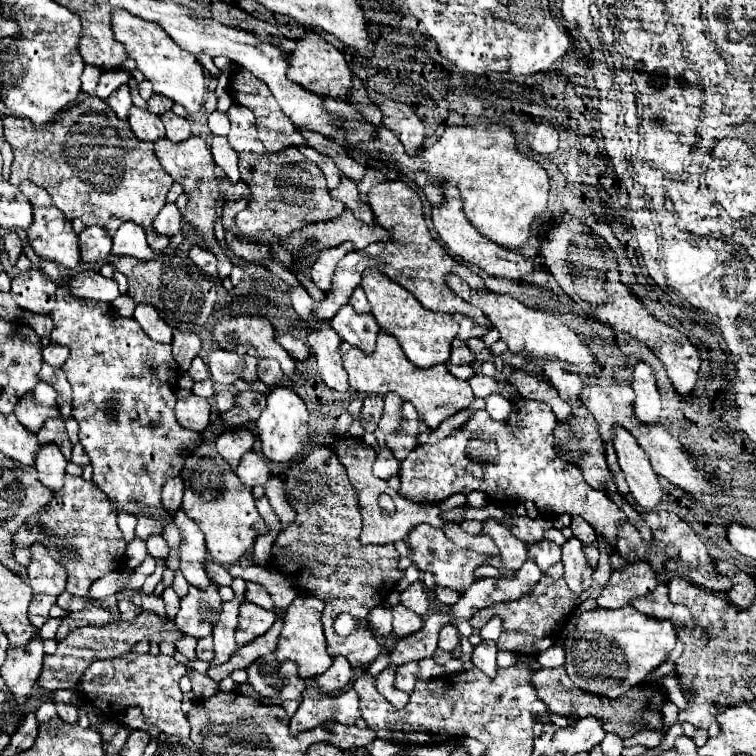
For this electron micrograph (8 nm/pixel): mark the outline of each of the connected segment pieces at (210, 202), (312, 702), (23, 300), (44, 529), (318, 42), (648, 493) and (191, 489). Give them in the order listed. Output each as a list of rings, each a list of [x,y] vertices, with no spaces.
[[[190,136],[190,140],[182,140],[180,144],[176,142],[170,142],[168,138],[160,138],[154,142],[154,152],[156,152],[156,158],[160,160],[160,164],[170,172],[170,176],[174,180],[178,180],[184,188],[184,192],[188,194],[188,206],[186,206],[186,222],[190,224],[190,228],[202,236],[202,240],[206,242],[206,248],[212,250],[218,258],[218,276],[224,280],[228,278],[230,270],[232,270],[232,264],[230,260],[222,254],[220,246],[218,246],[218,240],[214,236],[214,222],[216,222],[216,198],[222,196],[226,200],[230,198],[248,198],[248,188],[246,184],[242,182],[230,182],[228,178],[226,180],[218,180],[214,176],[214,158],[210,154],[210,146],[204,142],[204,138],[198,138],[198,136]]]
[[[348,686],[340,696],[324,696],[318,694],[316,688],[306,688],[302,692],[302,702],[290,720],[290,732],[312,730],[326,720],[350,726],[356,722],[356,718],[360,718],[358,704],[360,696],[356,696],[352,686]]]
[[[32,268],[12,280],[12,296],[22,310],[34,314],[48,314],[52,310],[56,284],[46,278],[40,270]]]
[[[64,476],[64,486],[46,504],[46,510],[30,516],[14,538],[16,548],[28,548],[32,542],[40,542],[48,548],[50,556],[58,560],[68,574],[66,592],[74,596],[86,596],[92,582],[108,572],[122,570],[126,542],[116,522],[116,508],[108,504],[108,498],[96,484],[86,482],[82,476]]]
[[[312,32],[296,40],[296,50],[290,52],[290,56],[288,56],[288,74],[286,76],[288,76],[288,80],[296,82],[298,86],[302,86],[306,90],[312,90],[314,94],[334,96],[334,98],[344,100],[348,94],[348,88],[350,88],[352,70],[350,70],[348,62],[344,60],[344,56],[336,50],[336,46]]]
[[[614,426],[612,444],[616,448],[618,462],[626,476],[630,494],[644,510],[652,510],[662,498],[662,488],[658,484],[656,472],[652,472],[644,450],[638,446],[634,436],[622,426]]]
[[[202,442],[198,450],[202,450],[200,456],[190,458],[194,464],[186,464],[182,468],[182,480],[186,482],[182,508],[204,532],[210,558],[218,564],[234,564],[250,552],[256,540],[256,526],[262,522],[262,518],[254,506],[252,488],[240,482],[234,470],[216,452],[216,446],[212,442]]]

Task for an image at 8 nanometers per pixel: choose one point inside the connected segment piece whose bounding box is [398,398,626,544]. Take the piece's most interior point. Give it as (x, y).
(517, 455)

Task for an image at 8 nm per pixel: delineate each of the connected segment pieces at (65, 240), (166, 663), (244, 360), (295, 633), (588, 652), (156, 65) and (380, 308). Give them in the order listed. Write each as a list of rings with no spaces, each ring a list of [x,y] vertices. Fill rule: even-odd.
[[[24,180],[24,184],[20,184],[20,192],[28,198],[28,202],[32,204],[32,210],[34,210],[34,220],[32,220],[30,228],[26,230],[28,244],[32,246],[32,250],[42,260],[54,260],[60,266],[76,268],[80,262],[80,254],[78,254],[78,234],[72,230],[72,222],[52,204],[52,198],[48,196],[48,192],[44,188]]]
[[[128,652],[120,658],[112,660],[96,660],[88,672],[84,672],[78,690],[82,696],[98,708],[108,718],[118,718],[128,706],[140,706],[144,714],[144,722],[156,726],[166,736],[190,736],[188,720],[180,708],[182,690],[178,688],[178,680],[186,674],[186,666],[176,662],[172,656],[152,654],[134,654]]]
[[[226,350],[210,352],[208,368],[210,368],[210,374],[214,376],[212,380],[220,384],[234,384],[240,378],[244,378],[246,382],[258,380],[256,358],[240,356],[236,352],[226,352]]]
[[[302,594],[302,596],[294,598],[294,602],[288,606],[288,610],[282,618],[284,628],[282,628],[282,634],[280,634],[280,640],[278,640],[276,660],[296,662],[298,674],[302,678],[314,678],[318,674],[324,674],[332,664],[332,660],[326,652],[326,640],[324,640],[324,630],[322,630],[322,622],[320,622],[322,610],[324,610],[322,600],[308,596],[308,594]]]
[[[596,608],[582,612],[576,632],[564,640],[566,672],[572,682],[588,694],[618,698],[626,690],[642,684],[642,680],[658,668],[676,644],[676,628],[670,620],[644,616],[636,608]]]
[[[116,8],[116,12],[112,12],[112,32],[116,40],[124,44],[128,58],[136,62],[136,68],[144,74],[144,78],[152,82],[154,94],[164,94],[166,98],[184,106],[188,114],[194,114],[202,108],[204,94],[206,94],[204,68],[194,54],[182,50],[158,24],[132,16],[122,8],[120,10]]]
[[[378,270],[364,272],[362,290],[372,306],[372,314],[380,328],[390,332],[396,340],[400,340],[400,346],[412,364],[416,364],[418,368],[430,368],[448,362],[452,340],[458,334],[458,324],[452,320],[450,314],[426,310],[406,288],[392,282]]]

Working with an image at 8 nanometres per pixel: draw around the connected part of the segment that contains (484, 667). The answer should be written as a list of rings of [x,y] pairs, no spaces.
[[[482,640],[472,652],[472,662],[488,678],[494,678],[496,670],[498,670],[498,666],[496,666],[496,644],[492,640]]]

